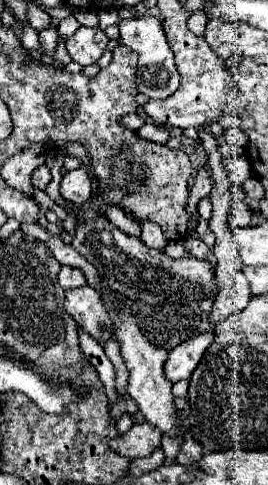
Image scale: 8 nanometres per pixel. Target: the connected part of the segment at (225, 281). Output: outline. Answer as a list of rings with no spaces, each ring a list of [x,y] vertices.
[[[201,127],[199,129],[199,139],[201,139],[201,145],[205,147],[207,151],[207,157],[209,157],[209,169],[211,169],[211,179],[213,179],[213,191],[211,191],[211,203],[213,203],[213,211],[211,211],[211,219],[209,219],[209,229],[216,235],[216,243],[214,246],[215,259],[217,259],[217,267],[215,267],[215,277],[217,277],[217,289],[219,289],[219,295],[215,297],[215,305],[213,305],[213,311],[211,311],[211,323],[221,323],[225,321],[227,317],[231,317],[233,313],[241,311],[243,307],[247,307],[249,299],[251,299],[251,291],[249,291],[249,285],[247,285],[247,279],[243,275],[243,265],[239,265],[239,258],[236,249],[232,244],[231,238],[233,237],[233,231],[227,223],[227,211],[229,211],[229,205],[233,203],[233,195],[231,195],[231,179],[227,175],[227,169],[225,169],[225,163],[223,163],[223,157],[219,153],[219,145],[217,145],[217,139],[205,129]]]

